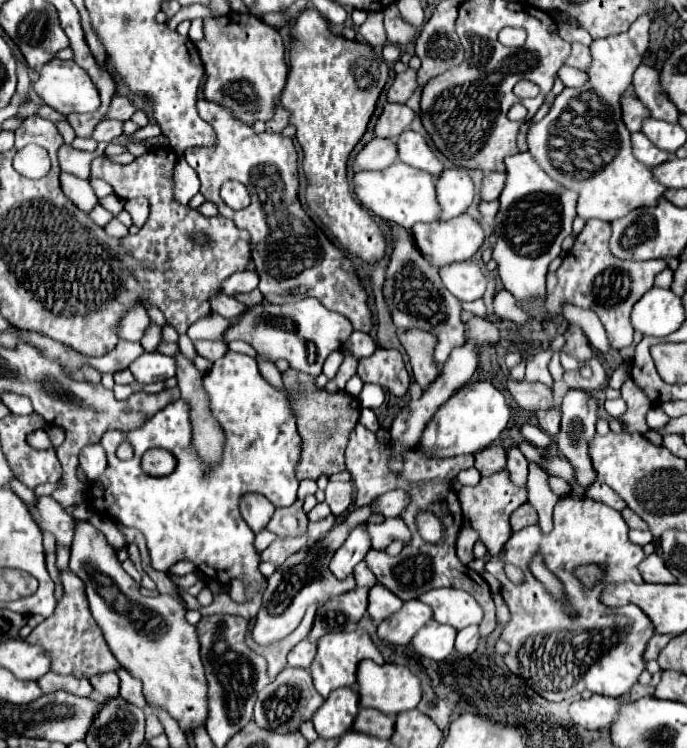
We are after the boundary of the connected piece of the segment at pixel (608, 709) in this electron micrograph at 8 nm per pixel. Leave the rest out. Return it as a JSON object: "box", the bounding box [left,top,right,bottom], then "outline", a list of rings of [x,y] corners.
{"box":[569,694,621,730],"outline":[[[593,694],[587,700],[575,700],[569,708],[569,714],[575,724],[587,730],[605,730],[609,728],[621,710],[619,698]]]}

